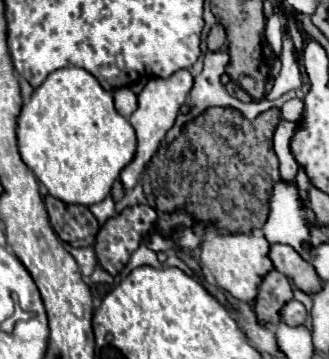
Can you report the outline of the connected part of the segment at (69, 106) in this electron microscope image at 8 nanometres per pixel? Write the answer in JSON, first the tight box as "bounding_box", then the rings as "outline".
{"bounding_box":[17,68,137,206],"outline":[[[61,68],[47,76],[47,80],[33,92],[31,102],[25,104],[19,114],[17,140],[23,162],[33,170],[33,174],[49,190],[49,194],[67,204],[81,206],[91,206],[105,200],[113,182],[119,178],[121,170],[135,158],[137,150],[133,126],[115,110],[113,96],[103,90],[95,76],[91,76],[83,68]]]}

